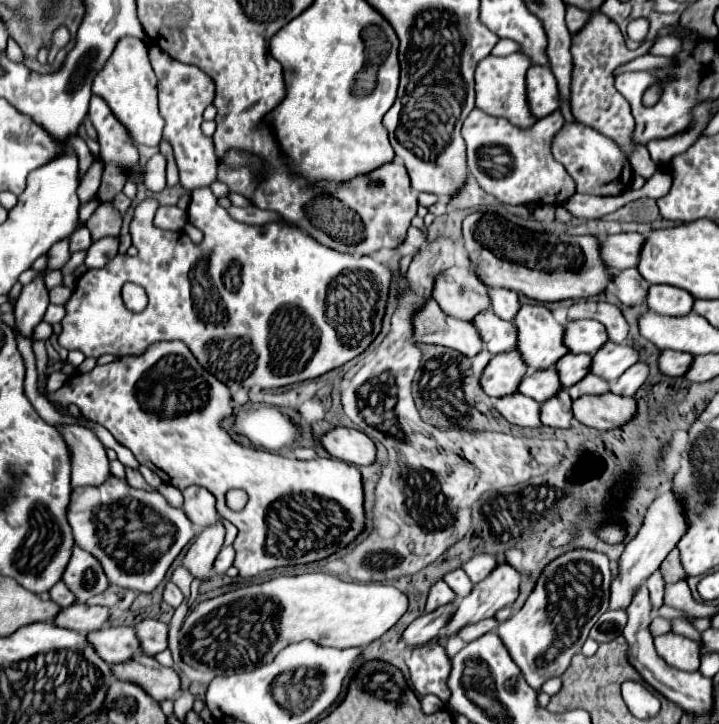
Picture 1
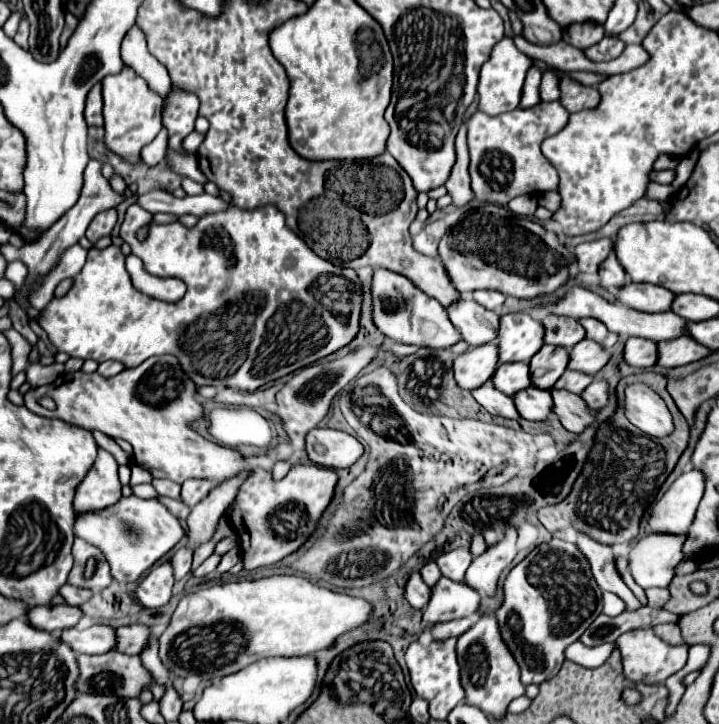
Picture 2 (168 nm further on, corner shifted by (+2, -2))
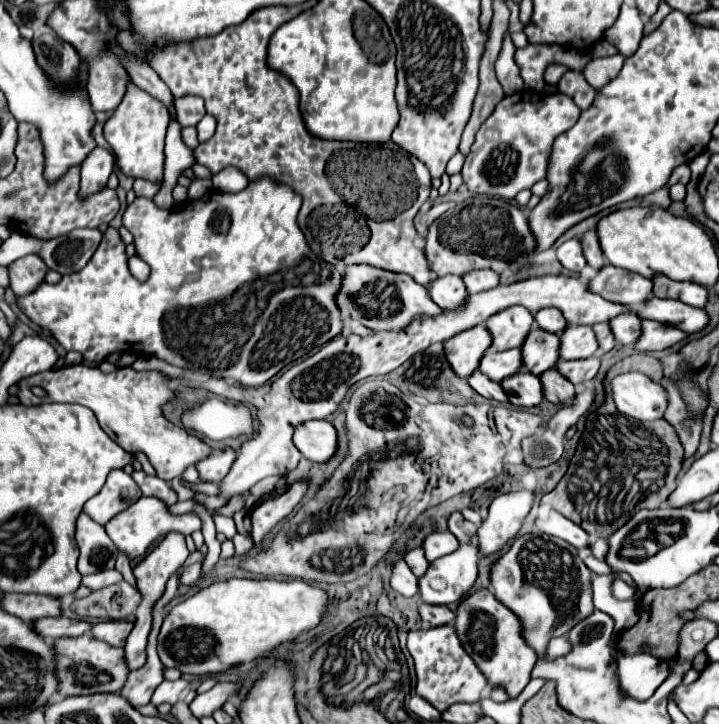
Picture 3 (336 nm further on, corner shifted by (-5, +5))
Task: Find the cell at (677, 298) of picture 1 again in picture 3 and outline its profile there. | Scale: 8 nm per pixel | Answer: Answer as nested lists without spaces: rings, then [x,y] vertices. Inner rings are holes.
[[[604,266],[588,284],[592,292],[604,296],[606,300],[614,300],[618,304],[626,304],[630,308],[642,306],[650,296],[654,282],[644,276],[636,276],[624,268]]]

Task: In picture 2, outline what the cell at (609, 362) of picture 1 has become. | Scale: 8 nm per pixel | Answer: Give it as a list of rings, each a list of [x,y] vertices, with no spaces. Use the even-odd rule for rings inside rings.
[[[583,339],[569,351],[569,369],[595,375],[609,361],[609,351],[601,349],[591,339]]]

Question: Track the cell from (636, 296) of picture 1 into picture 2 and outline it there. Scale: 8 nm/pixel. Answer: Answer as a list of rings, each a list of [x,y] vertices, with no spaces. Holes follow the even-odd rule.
[[[609,255],[605,263],[601,263],[599,277],[601,277],[601,287],[607,287],[607,289],[617,289],[627,283],[627,275],[613,255]]]

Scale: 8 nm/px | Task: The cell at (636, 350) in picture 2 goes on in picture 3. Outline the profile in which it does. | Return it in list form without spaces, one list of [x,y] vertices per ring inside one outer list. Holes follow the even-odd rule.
[[[628,312],[624,316],[616,316],[616,320],[610,322],[610,328],[616,336],[616,340],[624,346],[634,346],[636,340],[640,338],[640,318],[634,312]]]

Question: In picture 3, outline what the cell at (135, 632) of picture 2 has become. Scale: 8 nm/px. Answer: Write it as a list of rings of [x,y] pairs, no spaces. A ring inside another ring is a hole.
[[[106,620],[106,622],[98,622],[96,628],[92,628],[92,636],[104,640],[106,644],[112,646],[120,646],[124,648],[128,634],[132,632],[134,622],[120,622],[120,620]]]

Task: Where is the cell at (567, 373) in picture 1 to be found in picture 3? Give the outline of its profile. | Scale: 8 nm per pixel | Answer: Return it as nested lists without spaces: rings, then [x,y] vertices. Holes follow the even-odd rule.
[[[534,330],[532,336],[528,336],[528,342],[524,342],[524,368],[540,376],[546,370],[554,368],[560,358],[560,336],[544,330]]]

